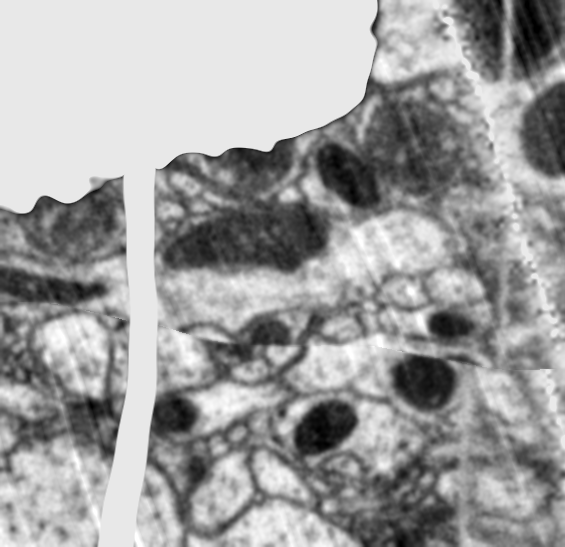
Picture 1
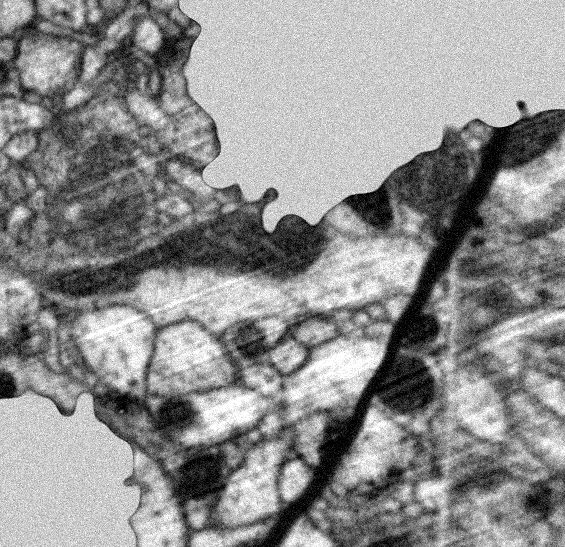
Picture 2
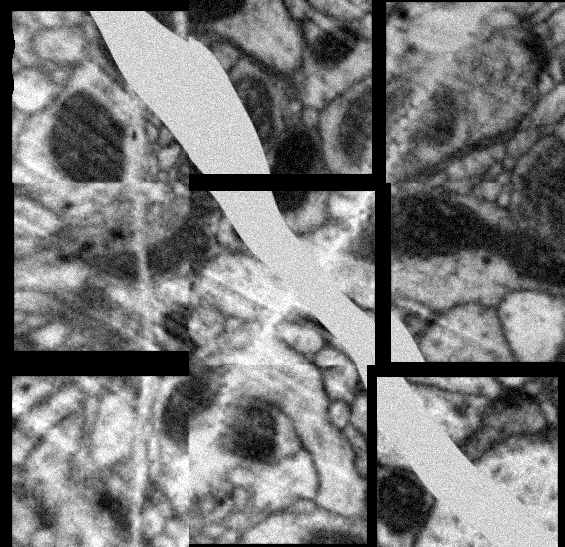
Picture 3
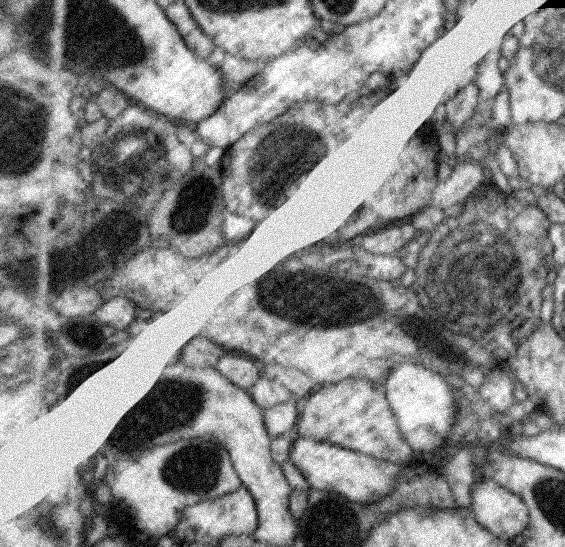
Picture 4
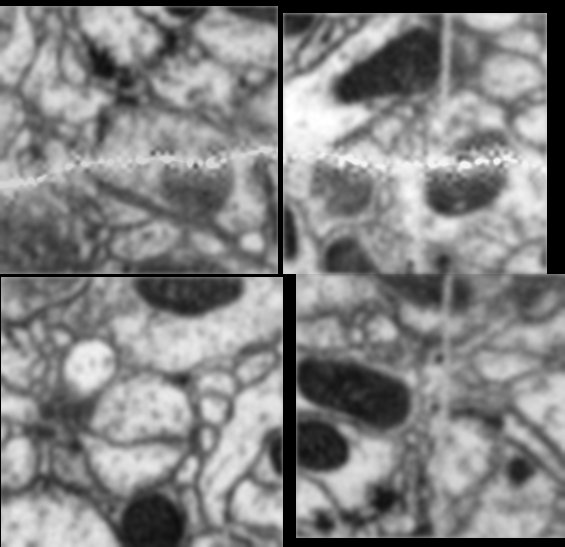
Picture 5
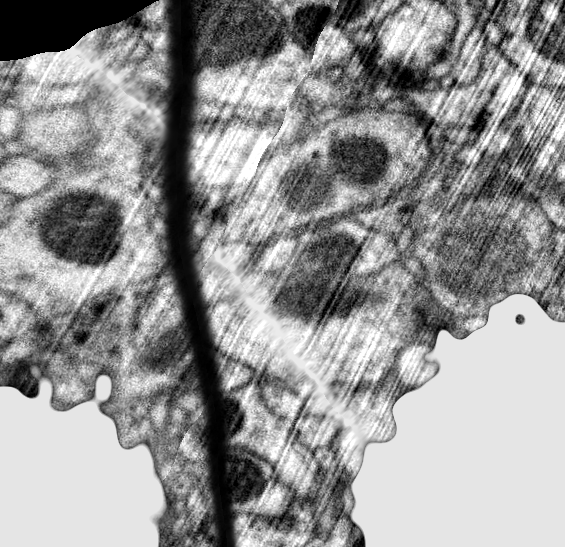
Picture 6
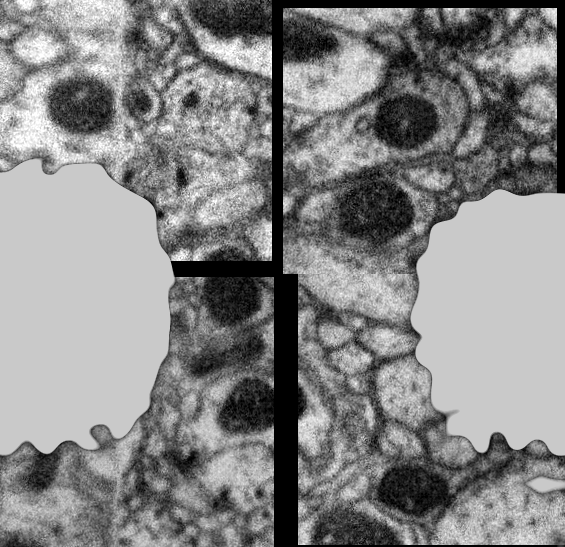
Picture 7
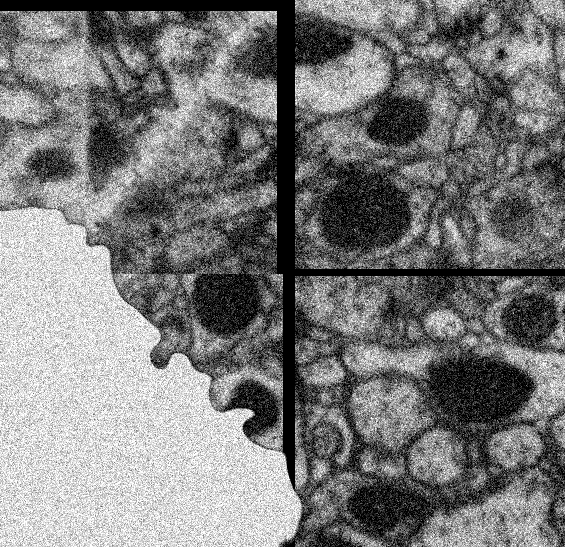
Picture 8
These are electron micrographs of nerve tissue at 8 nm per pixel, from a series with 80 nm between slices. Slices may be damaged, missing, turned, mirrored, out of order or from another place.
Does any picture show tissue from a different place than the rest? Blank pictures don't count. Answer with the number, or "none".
none

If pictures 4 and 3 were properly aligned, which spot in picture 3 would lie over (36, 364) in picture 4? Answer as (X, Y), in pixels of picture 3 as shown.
(142, 383)

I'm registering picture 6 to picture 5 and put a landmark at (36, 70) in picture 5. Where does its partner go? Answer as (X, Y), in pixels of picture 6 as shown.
(503, 73)

